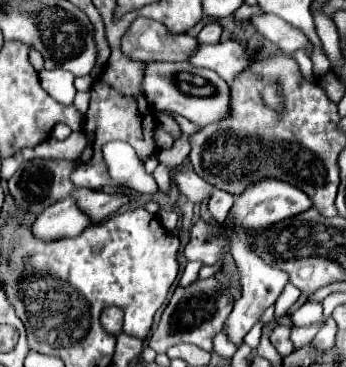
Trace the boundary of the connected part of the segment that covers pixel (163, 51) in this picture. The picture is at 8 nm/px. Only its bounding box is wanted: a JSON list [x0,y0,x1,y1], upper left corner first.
[121,17,197,61]

